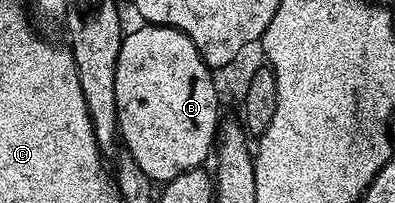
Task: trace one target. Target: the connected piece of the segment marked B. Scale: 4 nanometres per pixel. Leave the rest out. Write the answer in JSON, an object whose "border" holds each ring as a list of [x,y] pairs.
{"border":[[[140,24],[137,30],[129,29],[122,40],[122,48],[118,52],[118,64],[114,72],[114,96],[118,104],[118,124],[120,125],[119,137],[122,144],[130,150],[131,155],[137,164],[142,168],[142,172],[146,174],[153,183],[163,184],[174,180],[174,176],[182,176],[182,172],[187,170],[195,170],[205,165],[204,161],[209,161],[210,155],[214,150],[216,140],[216,128],[222,117],[220,111],[220,98],[216,95],[216,82],[213,71],[202,60],[202,56],[198,52],[198,48],[194,48],[194,44],[190,40],[190,36],[186,36],[182,31],[175,30],[169,26],[153,26],[151,24]]]}

